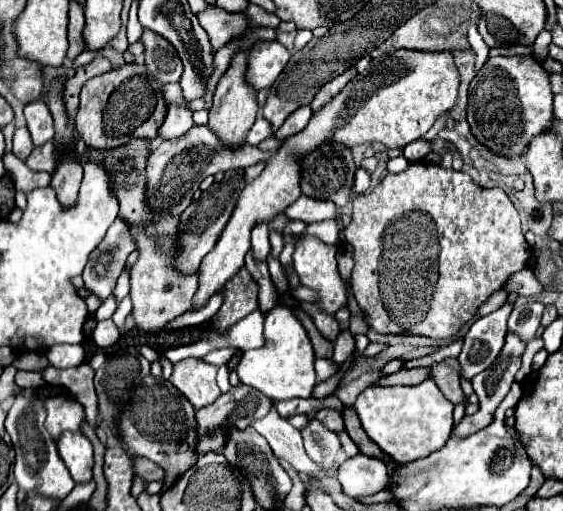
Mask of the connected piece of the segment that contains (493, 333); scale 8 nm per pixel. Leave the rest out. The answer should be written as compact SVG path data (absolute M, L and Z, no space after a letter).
M503 305L501 309L485 317L479 317L471 325L471 329L465 335L463 351L457 357L465 377L471 379L477 373L485 371L493 363L493 359L499 355L505 341L505 333L507 333L509 313L511 313L511 305Z

